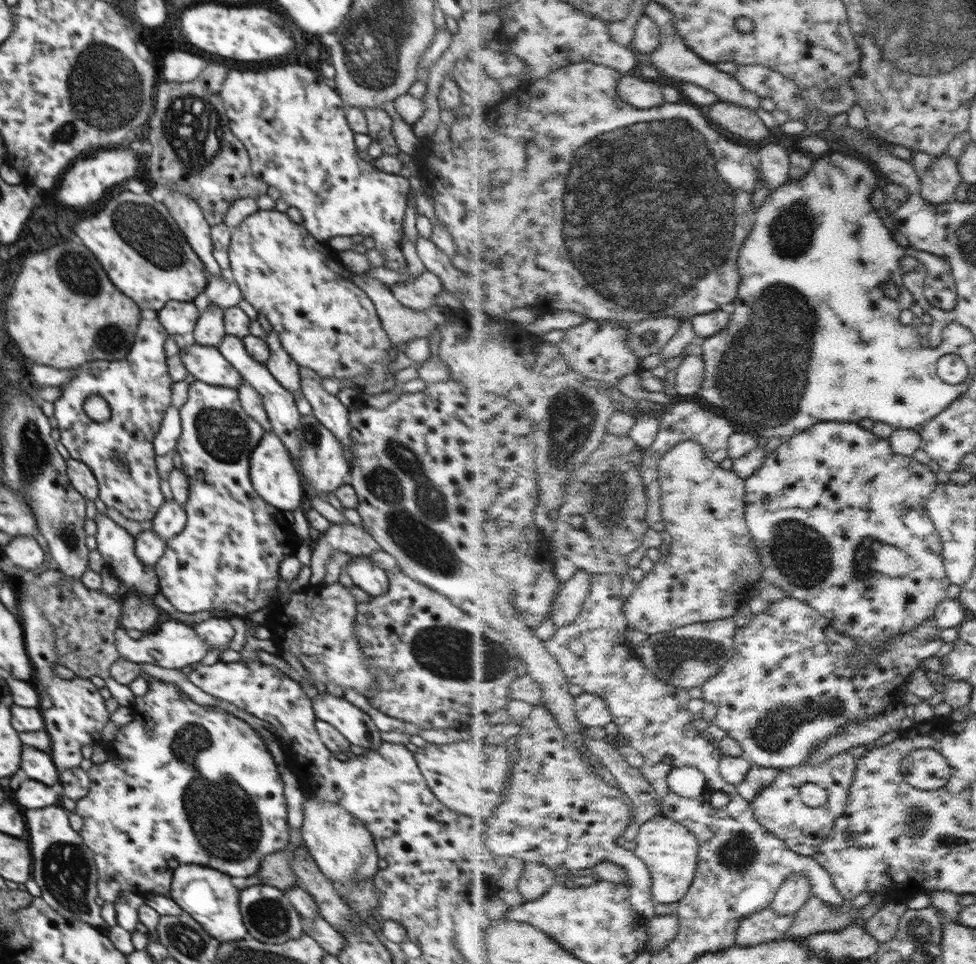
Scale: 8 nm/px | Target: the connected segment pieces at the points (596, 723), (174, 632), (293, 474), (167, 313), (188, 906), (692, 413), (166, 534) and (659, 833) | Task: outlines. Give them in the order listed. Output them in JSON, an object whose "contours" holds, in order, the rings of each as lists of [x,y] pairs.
{"contours":[[[[585,693],[578,696],[576,709],[583,725],[588,727],[606,727],[615,723],[609,703],[598,694]]],[[[170,620],[162,623],[156,632],[148,633],[134,640],[128,631],[120,627],[115,632],[115,645],[120,653],[120,658],[140,665],[140,662],[148,662],[148,664],[156,664],[164,668],[176,668],[181,670],[184,666],[188,666],[194,662],[201,662],[204,656],[210,652],[210,646],[198,638],[198,634],[194,632],[192,626],[188,626],[179,620]]],[[[266,431],[253,450],[249,459],[249,475],[256,493],[281,511],[296,510],[300,507],[300,503],[306,501],[304,482],[299,468],[280,437],[272,431]]],[[[193,301],[168,302],[159,311],[157,318],[164,330],[170,334],[190,334],[196,326],[200,312]]],[[[182,864],[174,870],[168,894],[220,944],[244,939],[248,932],[240,912],[239,889],[230,880],[230,875],[216,872],[214,868],[204,868],[202,864]]],[[[677,401],[672,406],[668,406],[666,412],[660,415],[662,422],[658,438],[654,446],[646,450],[646,459],[644,460],[643,475],[644,480],[647,481],[649,486],[649,508],[648,508],[648,521],[650,526],[656,531],[664,532],[666,528],[666,517],[664,517],[663,508],[663,491],[661,488],[661,481],[659,476],[661,460],[664,455],[668,453],[669,449],[673,446],[680,444],[682,441],[695,440],[706,447],[705,452],[712,460],[716,462],[724,462],[726,458],[731,458],[731,438],[737,431],[736,425],[732,424],[731,420],[723,417],[721,414],[714,414],[710,410],[706,410],[704,406],[696,404],[695,401]]],[[[166,501],[147,524],[164,542],[172,540],[185,526],[188,516],[182,504]]],[[[658,814],[643,825],[635,842],[635,850],[646,861],[653,874],[653,891],[660,904],[674,907],[691,891],[695,883],[700,862],[700,840],[690,828],[679,820],[664,814]]]]}

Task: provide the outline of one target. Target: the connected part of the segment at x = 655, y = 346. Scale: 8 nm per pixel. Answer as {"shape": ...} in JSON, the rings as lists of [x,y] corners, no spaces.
{"shape":[[[668,316],[634,321],[632,334],[628,337],[631,348],[642,358],[660,354],[666,348],[666,344],[678,334],[678,328],[685,319],[684,317]]]}

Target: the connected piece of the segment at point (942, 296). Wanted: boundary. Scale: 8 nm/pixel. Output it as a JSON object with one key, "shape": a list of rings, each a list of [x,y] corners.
{"shape":[[[910,248],[910,254],[928,268],[923,288],[928,302],[947,311],[952,310],[957,302],[957,289],[949,262],[936,254],[918,252],[916,248]]]}

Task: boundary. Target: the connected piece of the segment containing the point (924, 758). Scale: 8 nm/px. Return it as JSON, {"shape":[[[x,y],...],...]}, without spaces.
{"shape":[[[917,749],[904,760],[903,771],[916,788],[934,791],[946,786],[951,778],[950,762],[934,749]]]}

